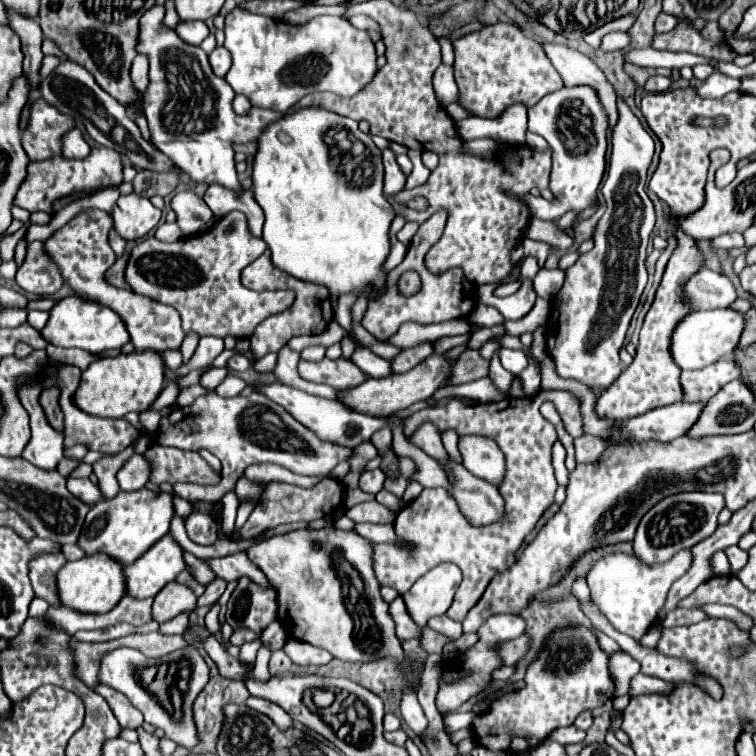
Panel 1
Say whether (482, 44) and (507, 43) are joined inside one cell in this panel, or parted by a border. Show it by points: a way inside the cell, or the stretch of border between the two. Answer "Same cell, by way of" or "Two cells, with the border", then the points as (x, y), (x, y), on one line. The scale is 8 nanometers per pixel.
Same cell, by way of (483, 50)

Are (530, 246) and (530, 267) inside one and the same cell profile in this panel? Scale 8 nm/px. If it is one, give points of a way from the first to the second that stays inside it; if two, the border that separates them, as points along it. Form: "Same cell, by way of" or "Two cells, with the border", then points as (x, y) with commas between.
Two cells, with the border (524, 257), (536, 257), (538, 260), (538, 265), (541, 268)

